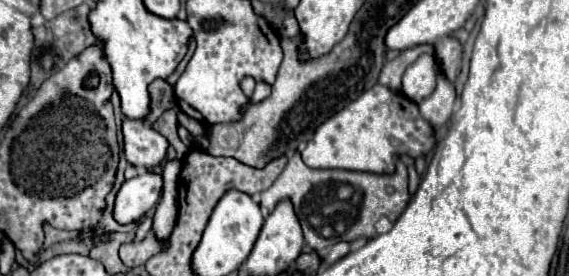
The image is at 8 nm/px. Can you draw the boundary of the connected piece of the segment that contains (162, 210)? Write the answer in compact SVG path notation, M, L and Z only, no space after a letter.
M168 160L164 164L164 192L162 192L162 200L156 206L154 212L154 226L152 230L156 232L156 236L160 240L168 240L170 232L176 224L176 216L178 216L178 176L180 176L180 168L178 168L178 160Z

